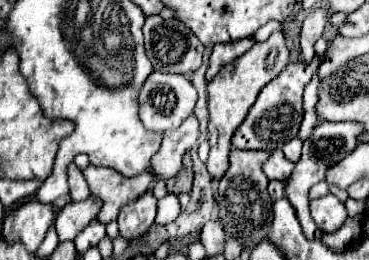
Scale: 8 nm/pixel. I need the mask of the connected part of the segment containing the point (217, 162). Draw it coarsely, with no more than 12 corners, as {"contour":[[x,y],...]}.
{"contour":[[284,32],[254,44],[208,84],[208,172],[260,90],[288,64]]}

